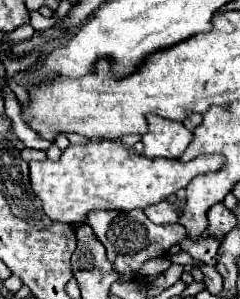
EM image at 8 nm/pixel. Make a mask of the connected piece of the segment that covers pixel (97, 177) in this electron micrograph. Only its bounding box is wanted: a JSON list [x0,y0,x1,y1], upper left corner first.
[30,141,224,223]

